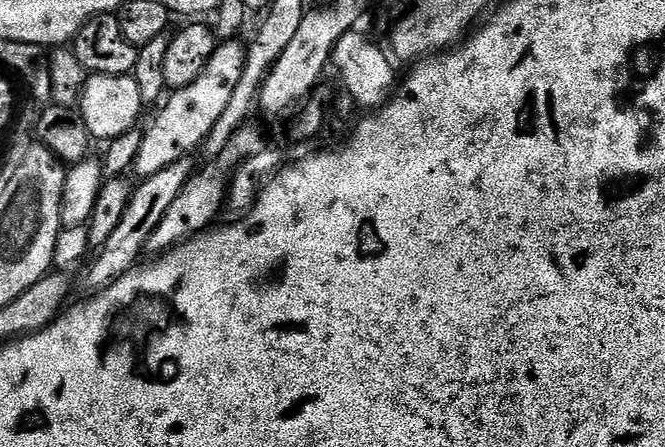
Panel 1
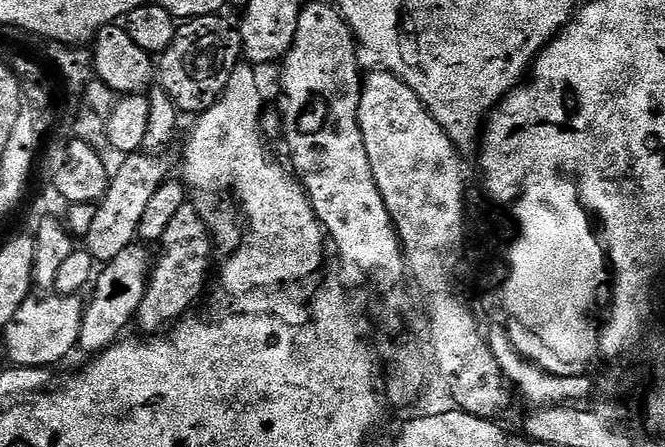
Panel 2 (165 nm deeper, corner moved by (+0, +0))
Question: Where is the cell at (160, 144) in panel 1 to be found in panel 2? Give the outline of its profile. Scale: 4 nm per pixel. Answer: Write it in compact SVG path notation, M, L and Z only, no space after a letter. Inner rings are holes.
M128 154L111 173L106 194L96 204L94 223L86 238L86 250L93 261L107 262L118 258L122 250L137 243L139 222L154 192L169 179L168 164L156 154Z

